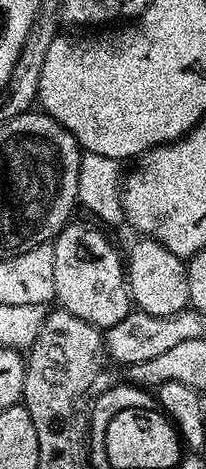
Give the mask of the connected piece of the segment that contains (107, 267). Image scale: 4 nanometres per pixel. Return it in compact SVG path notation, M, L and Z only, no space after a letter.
M67 224L53 242L54 300L65 311L77 315L77 319L85 319L85 323L106 331L133 312L131 294L127 292L125 261L99 230L91 225L75 224Z

